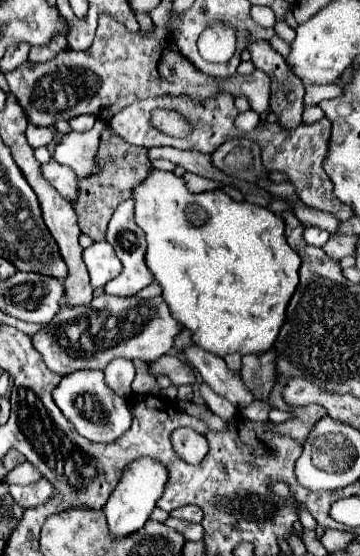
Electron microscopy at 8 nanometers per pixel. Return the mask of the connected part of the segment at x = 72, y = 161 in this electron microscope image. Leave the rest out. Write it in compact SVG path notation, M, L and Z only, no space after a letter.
M98 118L93 130L89 130L85 134L71 132L71 134L63 136L63 140L57 144L57 148L53 152L53 158L59 164L73 168L81 180L99 176L103 170L97 162L97 148L99 148L99 136L107 125L108 121Z

